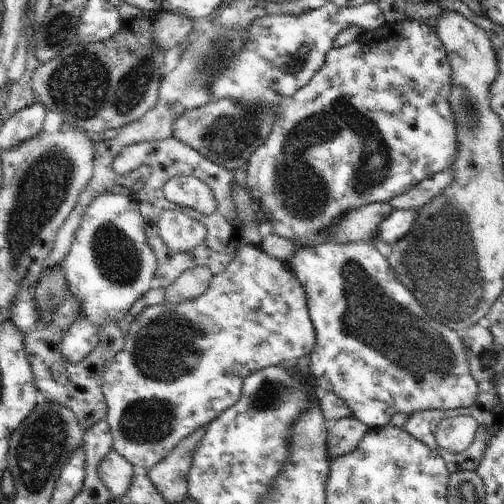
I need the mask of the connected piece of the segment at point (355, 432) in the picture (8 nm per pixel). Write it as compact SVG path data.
M341 418L331 423L328 429L328 456L337 459L356 450L370 429L356 418Z

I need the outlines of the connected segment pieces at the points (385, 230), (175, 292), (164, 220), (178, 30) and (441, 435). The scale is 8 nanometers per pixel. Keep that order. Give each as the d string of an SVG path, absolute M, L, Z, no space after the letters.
M418 209L393 210L392 214L376 230L372 244L376 248L380 248L380 246L392 245L400 238L404 238L414 226L416 216L418 216Z
M208 266L187 268L172 284L165 288L165 300L172 304L184 304L202 296L212 280L213 274Z
M164 210L160 214L159 234L164 244L172 252L187 252L188 250L192 250L192 248L196 248L204 242L208 233L206 225L198 222L198 220L194 220L185 210Z
M158 12L153 23L154 42L167 52L192 32L193 20L182 14Z
M458 415L439 422L436 442L450 454L466 452L475 439L480 424L470 415Z

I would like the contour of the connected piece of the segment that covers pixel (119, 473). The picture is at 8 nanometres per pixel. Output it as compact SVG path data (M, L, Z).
M112 449L98 464L98 478L114 499L124 496L134 480L134 466Z

